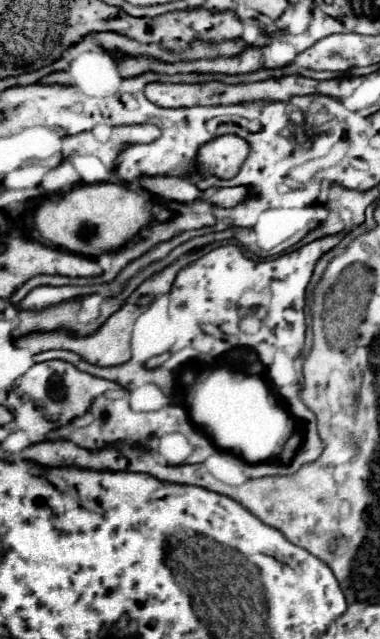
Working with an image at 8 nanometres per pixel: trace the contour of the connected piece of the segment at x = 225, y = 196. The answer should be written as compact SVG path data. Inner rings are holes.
M233 187L233 189L211 189L203 193L205 199L211 199L213 205L219 207L233 207L237 203L241 203L243 199L247 199L247 191L245 187Z

